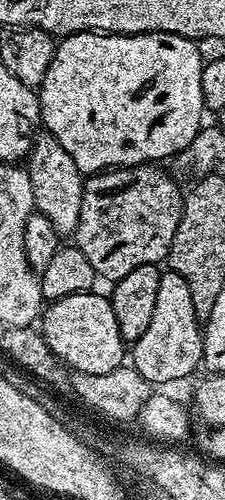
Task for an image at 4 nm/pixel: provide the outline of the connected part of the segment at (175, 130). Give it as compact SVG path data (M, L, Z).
M80 31L74 35L64 36L54 46L51 63L47 65L47 71L43 73L43 81L37 91L37 100L41 103L41 123L44 130L71 153L71 161L86 176L92 177L98 173L104 173L114 169L127 167L140 167L142 163L156 164L158 161L169 161L174 155L186 149L187 145L194 141L195 135L203 126L201 114L206 114L207 108L203 101L203 85L201 84L201 69L203 58L196 42L182 35L167 33L166 31L145 31L142 35L115 35L99 31Z

